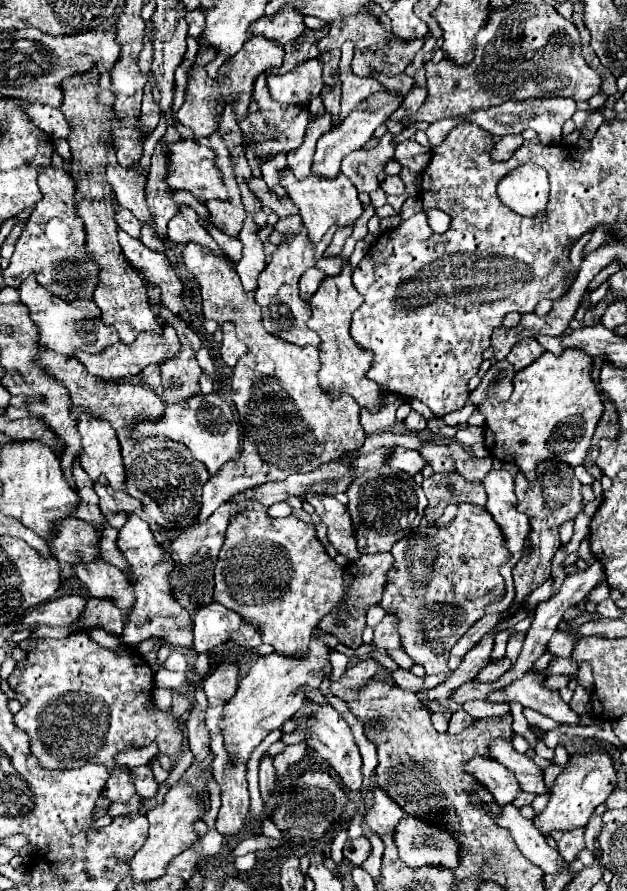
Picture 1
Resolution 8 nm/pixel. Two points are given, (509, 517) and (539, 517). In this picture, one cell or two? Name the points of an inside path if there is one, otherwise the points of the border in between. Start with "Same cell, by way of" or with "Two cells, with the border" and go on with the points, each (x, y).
Two cells, with the border (515, 479), (517, 509), (529, 518), (531, 526), (531, 536), (529, 539), (533, 548), (529, 554), (523, 557), (523, 560), (518, 562), (513, 572)

